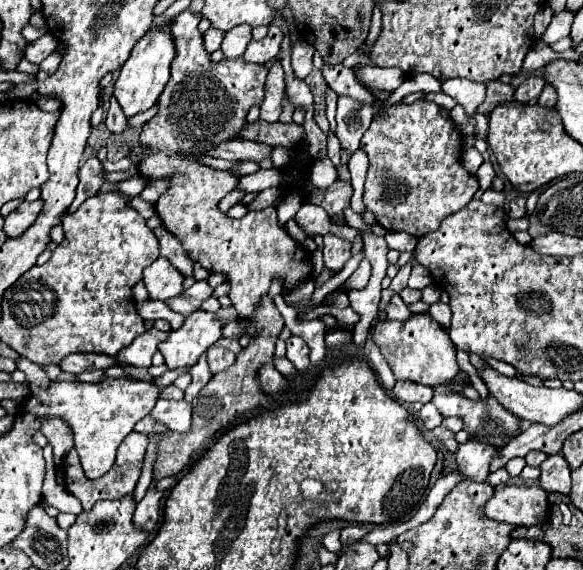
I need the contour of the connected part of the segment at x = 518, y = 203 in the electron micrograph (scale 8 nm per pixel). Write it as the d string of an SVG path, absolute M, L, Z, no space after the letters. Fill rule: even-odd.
M517 196L509 202L509 218L523 218L527 216L527 208L525 208L525 196Z

